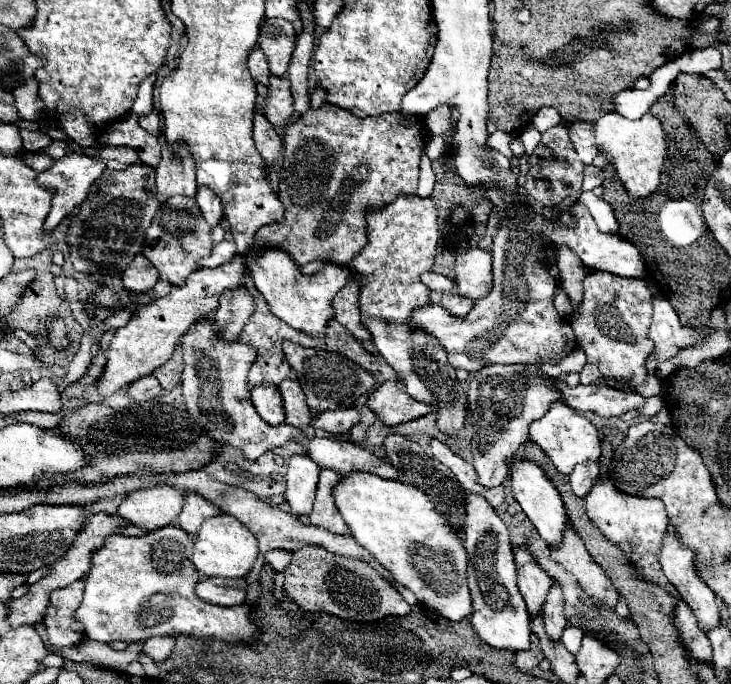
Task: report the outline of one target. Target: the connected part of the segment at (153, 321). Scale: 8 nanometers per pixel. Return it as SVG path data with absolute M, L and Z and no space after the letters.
M234 256L224 266L212 268L212 270L196 270L190 274L190 278L180 286L180 290L172 290L170 294L154 300L152 304L140 306L138 312L130 318L130 322L124 328L118 328L110 350L108 350L108 364L104 368L102 378L98 380L98 392L102 396L110 396L122 386L152 374L158 366L162 366L170 356L172 348L178 346L180 336L190 328L190 324L198 322L206 314L214 312L218 308L220 294L228 288L238 288L240 282L244 284L244 272L246 272L246 260L244 256Z

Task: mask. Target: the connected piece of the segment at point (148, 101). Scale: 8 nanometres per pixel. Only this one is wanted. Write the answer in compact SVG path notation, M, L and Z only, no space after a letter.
M156 74L148 76L148 78L140 84L138 98L136 98L134 106L132 106L132 110L134 110L138 116L148 114L148 112L154 110L154 106L152 106L152 88L154 88L154 82L156 82Z

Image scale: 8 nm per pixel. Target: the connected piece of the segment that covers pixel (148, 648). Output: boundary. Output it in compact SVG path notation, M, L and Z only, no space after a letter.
M156 636L156 638L150 638L146 644L144 644L144 652L154 660L154 662L160 662L164 658L168 658L172 653L175 646L176 638L174 636Z

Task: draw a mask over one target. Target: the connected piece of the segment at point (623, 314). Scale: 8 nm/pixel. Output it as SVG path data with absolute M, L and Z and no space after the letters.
M594 272L584 278L584 302L580 312L572 318L572 330L578 344L584 348L588 362L596 364L600 372L616 382L622 382L626 390L636 390L646 384L646 368L644 362L652 352L652 340L648 336L648 328L652 322L652 292L648 288L646 278L622 278L610 272Z

